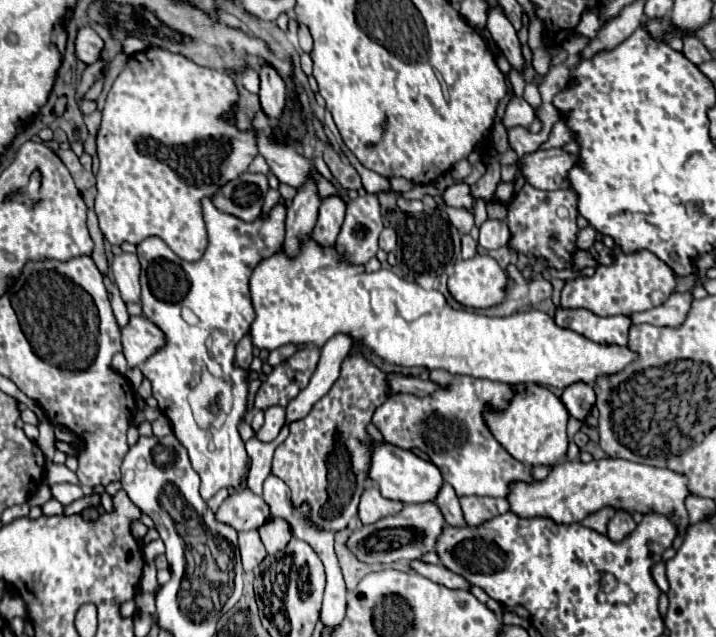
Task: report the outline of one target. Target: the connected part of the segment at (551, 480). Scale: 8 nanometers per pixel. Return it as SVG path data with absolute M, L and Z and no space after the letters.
M603 458L593 460L589 464L583 462L559 462L553 466L551 474L543 482L533 484L513 484L511 492L507 496L511 504L511 512L523 518L533 516L545 516L559 524L575 524L581 522L585 516L611 506L615 510L625 510L629 514L663 514L671 518L671 522L677 526L679 534L683 536L689 528L689 512L685 508L685 500L689 496L687 478L679 472L667 470L667 468L653 468L621 458Z

